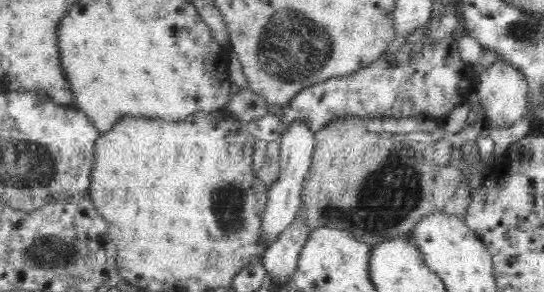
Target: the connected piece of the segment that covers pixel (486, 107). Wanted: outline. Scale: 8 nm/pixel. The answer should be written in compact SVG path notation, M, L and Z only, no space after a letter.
M496 60L480 74L477 94L486 123L489 123L491 129L511 127L517 120L521 120L528 114L528 82L525 75L508 62Z

